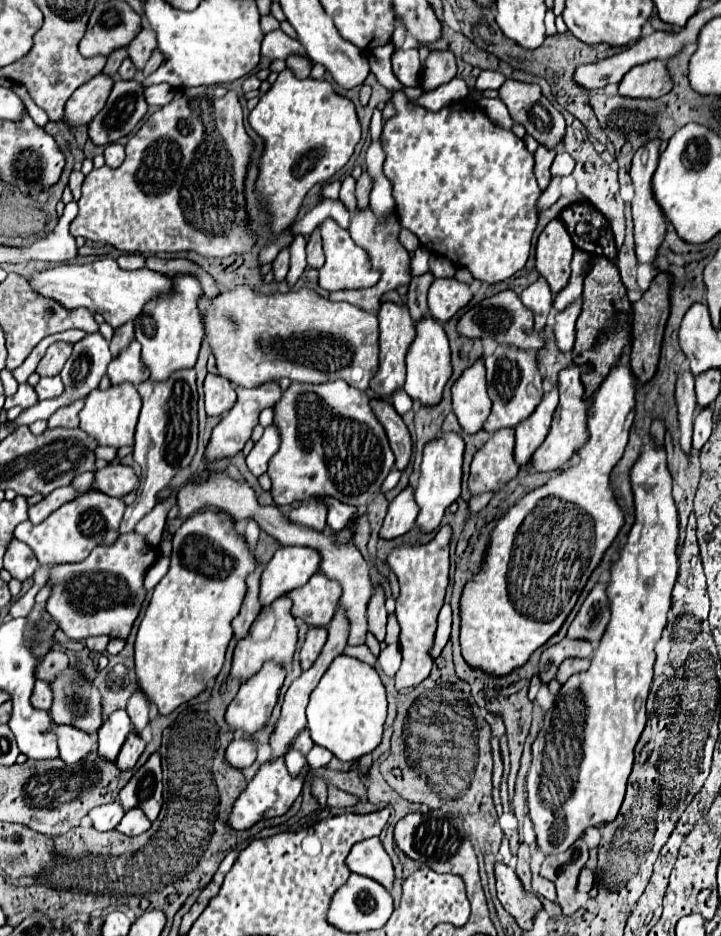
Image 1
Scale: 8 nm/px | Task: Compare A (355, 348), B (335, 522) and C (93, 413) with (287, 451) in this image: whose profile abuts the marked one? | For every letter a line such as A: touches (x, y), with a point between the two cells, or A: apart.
A: touches (331, 380)
B: touches (341, 502)
C: apart

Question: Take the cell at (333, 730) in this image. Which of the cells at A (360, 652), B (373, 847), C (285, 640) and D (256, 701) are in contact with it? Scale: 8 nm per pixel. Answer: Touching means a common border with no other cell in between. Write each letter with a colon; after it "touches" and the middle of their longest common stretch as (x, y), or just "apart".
A: touches (358, 659)
B: apart
C: apart
D: apart

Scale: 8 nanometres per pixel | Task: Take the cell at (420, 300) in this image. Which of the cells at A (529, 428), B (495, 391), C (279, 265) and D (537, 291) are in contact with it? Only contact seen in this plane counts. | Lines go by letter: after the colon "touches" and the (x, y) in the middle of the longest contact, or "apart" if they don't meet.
A: apart
B: apart
C: apart
D: apart

